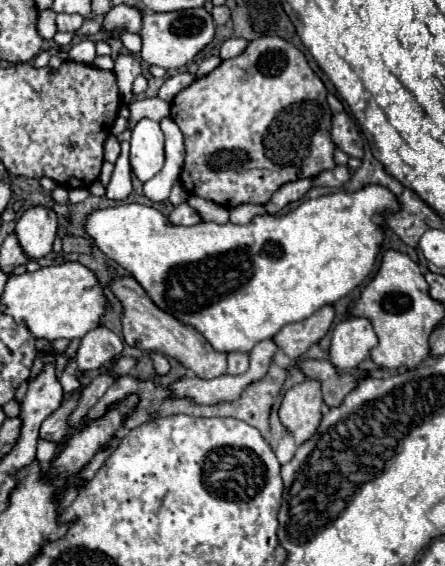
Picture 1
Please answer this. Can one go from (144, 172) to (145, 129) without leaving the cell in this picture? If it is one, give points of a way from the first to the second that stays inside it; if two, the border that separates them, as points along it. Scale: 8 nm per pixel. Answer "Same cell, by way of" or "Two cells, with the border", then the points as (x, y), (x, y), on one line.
Same cell, by way of (147, 154)

